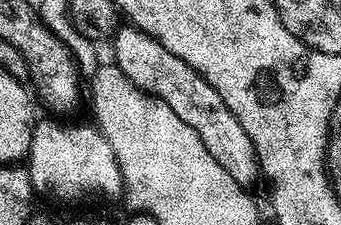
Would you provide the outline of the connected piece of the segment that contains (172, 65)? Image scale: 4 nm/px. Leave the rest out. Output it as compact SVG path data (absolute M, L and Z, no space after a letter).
M134 27L120 28L119 32L113 38L115 44L114 64L118 65L119 70L126 75L139 89L146 90L147 93L160 97L205 143L205 151L237 179L237 183L244 187L251 187L255 180L260 180L261 170L259 168L259 159L255 154L253 143L249 135L245 133L245 127L237 123L237 119L225 107L225 99L209 87L209 83L185 59L177 59L173 51L165 51L157 39L153 39L147 33L142 33L140 29Z

